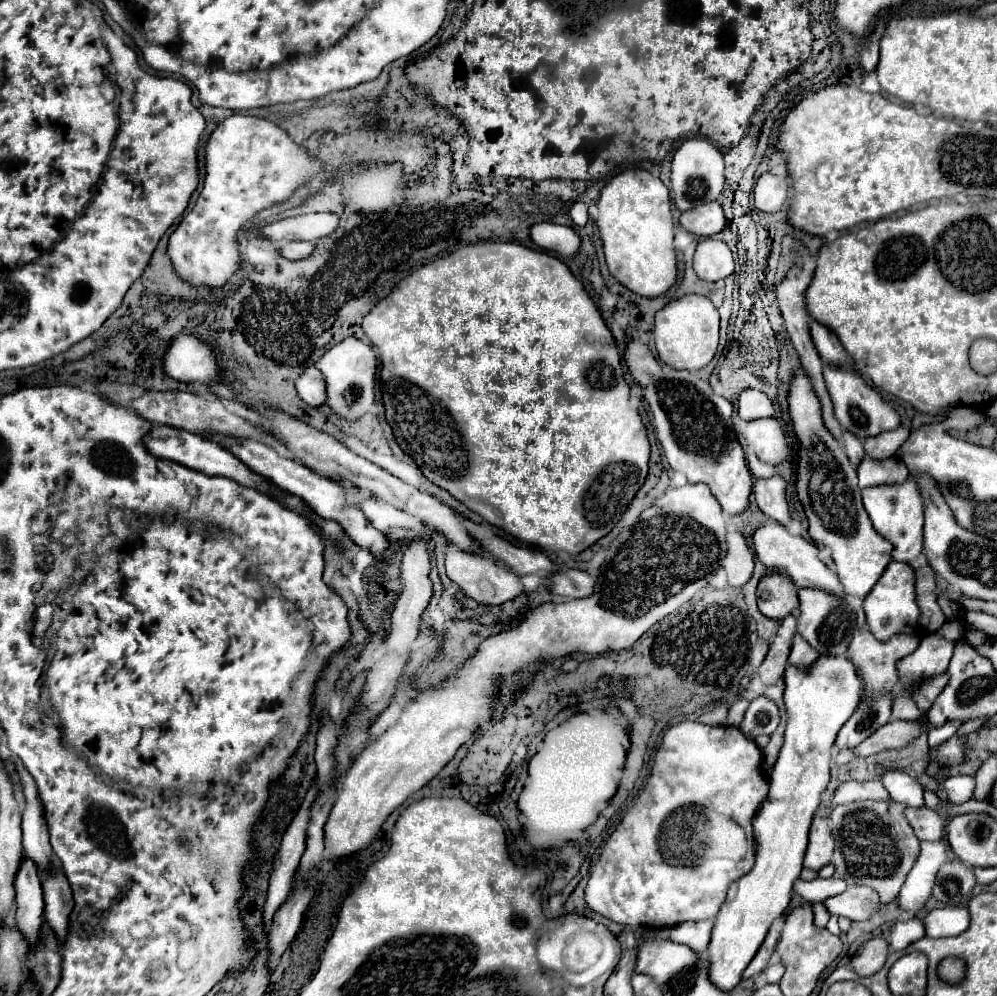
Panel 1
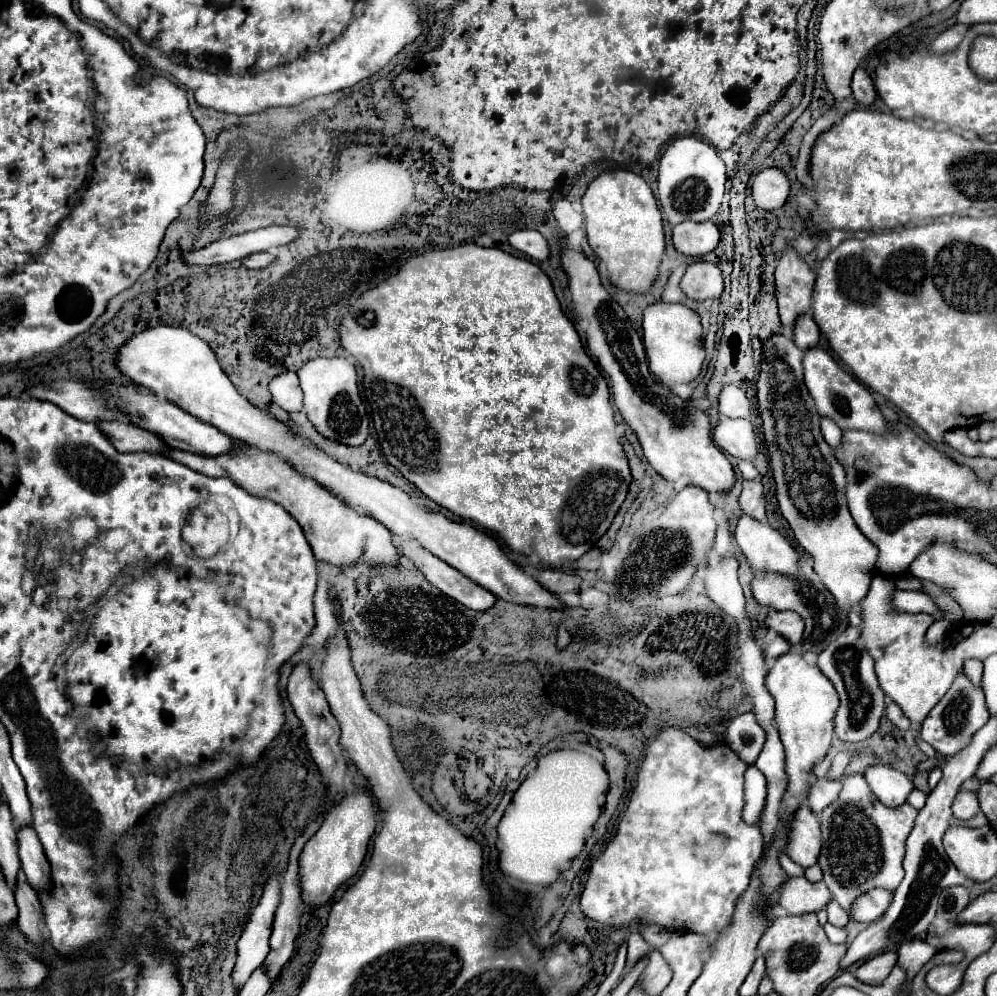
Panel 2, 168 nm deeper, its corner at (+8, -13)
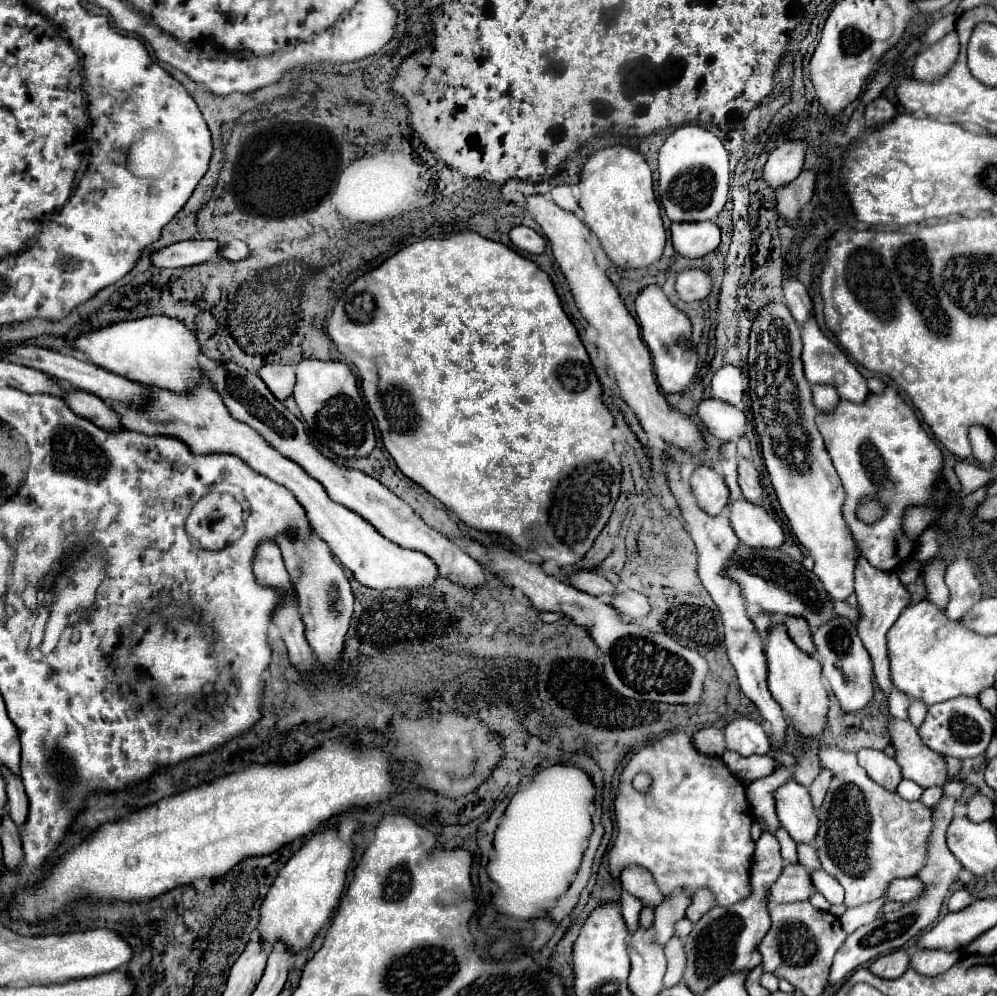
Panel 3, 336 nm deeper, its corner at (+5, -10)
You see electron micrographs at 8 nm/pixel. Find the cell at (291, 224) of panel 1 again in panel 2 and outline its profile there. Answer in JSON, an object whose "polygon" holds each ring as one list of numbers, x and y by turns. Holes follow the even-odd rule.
{"polygon":[[265,227,251,233,219,239,199,251,185,253,187,263,195,265,215,265,215,263,227,263,235,259,245,259,247,255,271,251,281,245,289,245,299,237,297,227]]}

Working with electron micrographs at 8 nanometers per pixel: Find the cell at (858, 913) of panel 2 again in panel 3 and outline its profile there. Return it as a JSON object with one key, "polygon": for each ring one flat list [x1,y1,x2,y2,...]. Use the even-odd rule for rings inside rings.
{"polygon":[[916,876,894,880,894,884,890,884,890,888,886,890,886,898,898,902,910,902,922,894,924,894,924,882]]}

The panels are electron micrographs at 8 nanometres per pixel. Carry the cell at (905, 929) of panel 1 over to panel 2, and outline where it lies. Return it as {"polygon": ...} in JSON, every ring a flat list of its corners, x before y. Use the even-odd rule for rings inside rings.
{"polygon":[[911,939,911,941,903,941,897,955,897,965,903,967,907,971,909,977,915,977,919,973,919,969,927,963,927,959,931,959,937,953,937,947,921,941,921,939]]}

